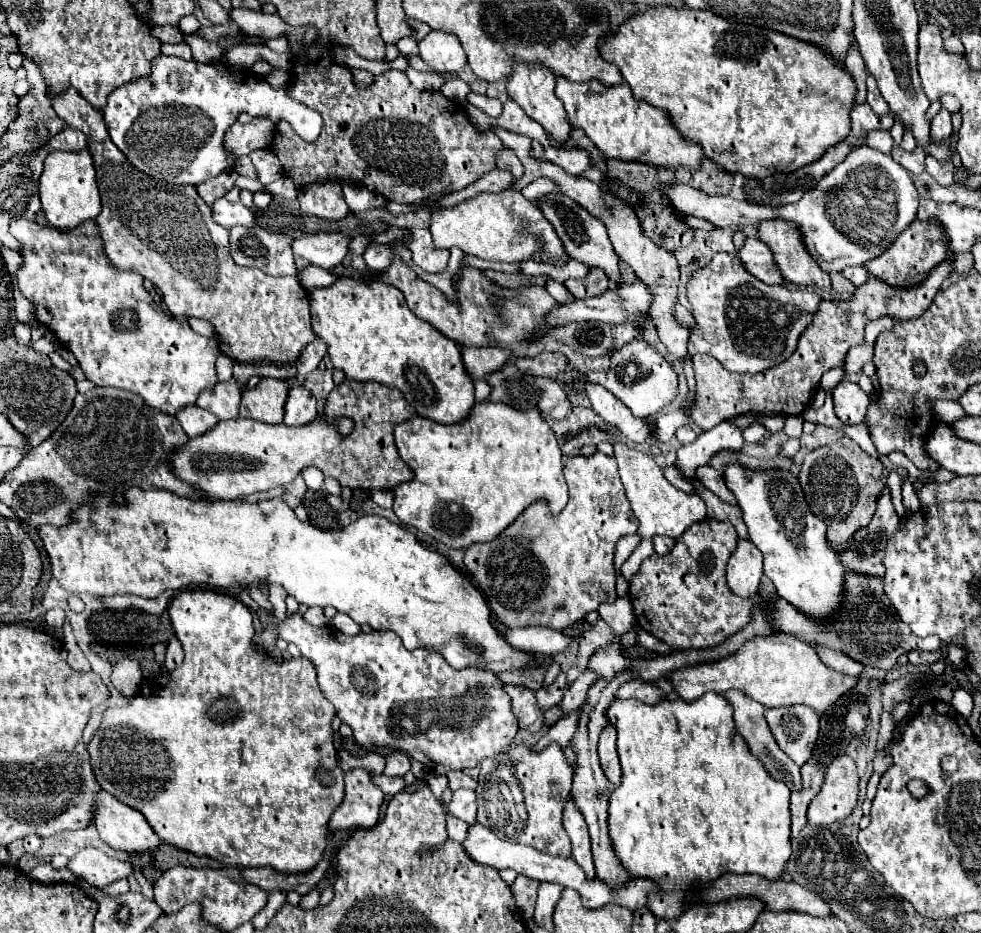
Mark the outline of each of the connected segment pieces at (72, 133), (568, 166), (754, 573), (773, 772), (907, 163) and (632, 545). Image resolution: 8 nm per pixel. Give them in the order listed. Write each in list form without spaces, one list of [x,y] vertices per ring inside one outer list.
[[[64,127],[56,137],[50,139],[50,145],[48,145],[48,153],[52,151],[80,151],[86,147],[86,137],[82,137],[82,133],[78,133],[76,129],[70,129],[70,127]]]
[[[546,147],[544,149],[544,159],[562,167],[566,173],[570,175],[580,175],[582,171],[586,171],[592,163],[588,159],[588,153],[584,149],[554,149],[554,147]]]
[[[740,539],[736,551],[728,559],[726,579],[732,593],[738,597],[752,597],[758,591],[762,577],[762,553],[750,543]]]
[[[736,689],[728,691],[724,695],[728,699],[728,703],[732,705],[734,709],[734,723],[736,723],[736,731],[740,733],[740,737],[746,741],[750,753],[754,757],[758,757],[762,761],[762,765],[766,767],[766,771],[770,773],[772,779],[776,781],[784,781],[788,785],[790,791],[800,791],[802,789],[802,781],[800,781],[800,767],[778,747],[778,743],[774,741],[770,729],[768,729],[768,723],[764,719],[764,707],[758,705],[756,701],[750,701],[750,697],[746,697],[744,693],[738,693]]]
[[[894,145],[892,157],[894,157],[894,161],[898,161],[904,169],[908,169],[908,171],[914,173],[914,175],[920,175],[920,173],[926,171],[926,167],[924,167],[926,153],[922,153],[918,147],[914,149],[914,153],[906,153],[904,149],[900,149],[898,145]]]
[[[636,534],[622,537],[618,543],[616,543],[616,553],[614,553],[614,567],[616,567],[616,575],[620,575],[620,567],[626,559],[626,555],[630,555],[634,549],[638,546],[640,537]]]

